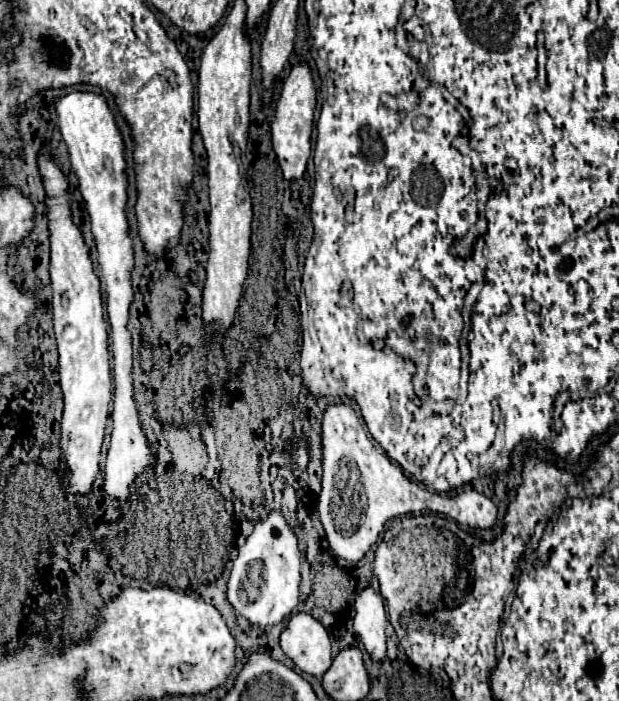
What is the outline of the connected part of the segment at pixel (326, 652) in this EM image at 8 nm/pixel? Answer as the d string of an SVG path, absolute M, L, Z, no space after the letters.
M297 612L281 632L281 648L297 668L323 676L331 666L331 640L327 628L311 614Z

